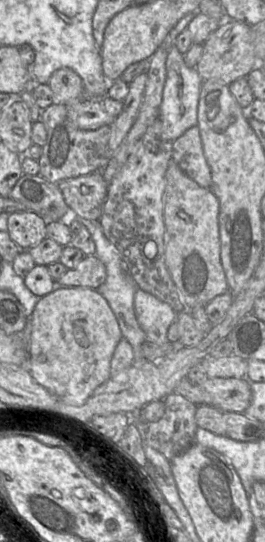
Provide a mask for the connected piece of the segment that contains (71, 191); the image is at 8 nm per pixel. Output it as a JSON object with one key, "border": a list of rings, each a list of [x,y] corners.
{"border":[[[101,171],[68,178],[58,184],[65,202],[79,217],[99,221],[107,198],[107,187]]]}

